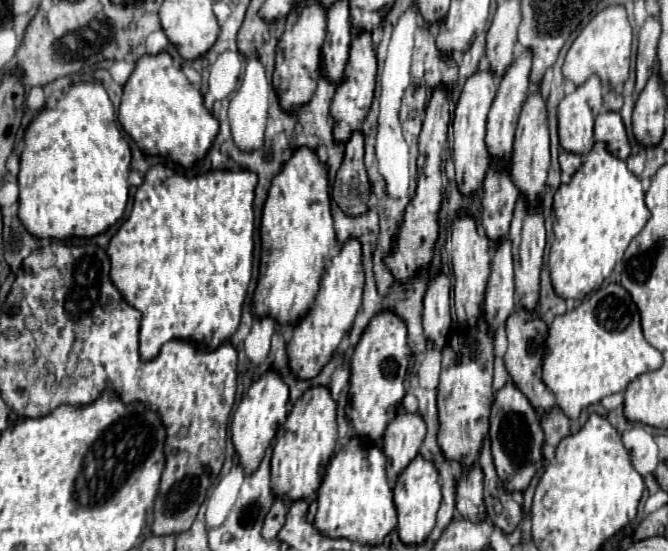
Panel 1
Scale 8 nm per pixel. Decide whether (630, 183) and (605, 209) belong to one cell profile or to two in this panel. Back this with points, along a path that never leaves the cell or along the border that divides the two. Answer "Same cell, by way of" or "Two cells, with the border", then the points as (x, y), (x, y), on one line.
Same cell, by way of (628, 182)

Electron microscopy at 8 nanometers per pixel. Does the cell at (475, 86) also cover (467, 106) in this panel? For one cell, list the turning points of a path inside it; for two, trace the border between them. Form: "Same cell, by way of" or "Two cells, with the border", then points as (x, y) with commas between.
Same cell, by way of (472, 98)

